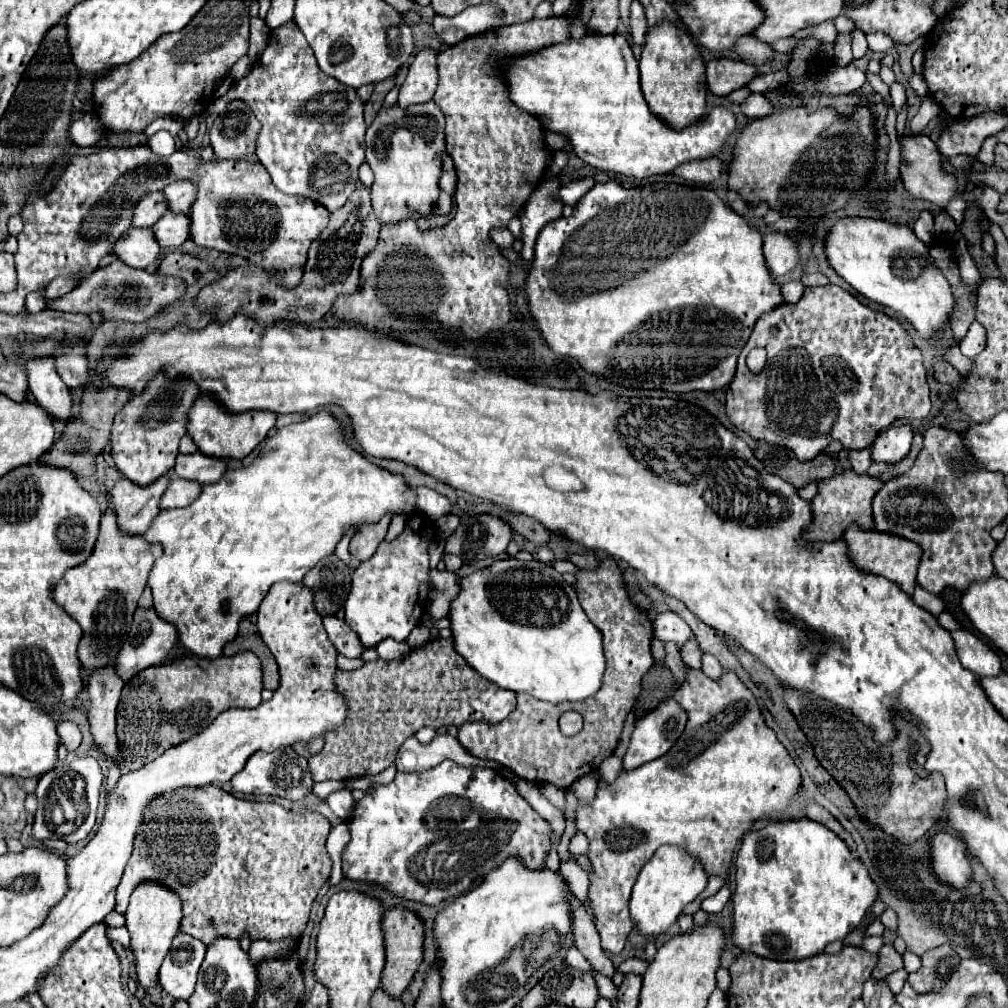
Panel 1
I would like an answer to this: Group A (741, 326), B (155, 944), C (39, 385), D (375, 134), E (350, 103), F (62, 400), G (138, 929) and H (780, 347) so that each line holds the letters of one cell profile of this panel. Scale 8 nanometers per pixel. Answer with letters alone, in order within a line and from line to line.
A
B G
C F
D
E
H

